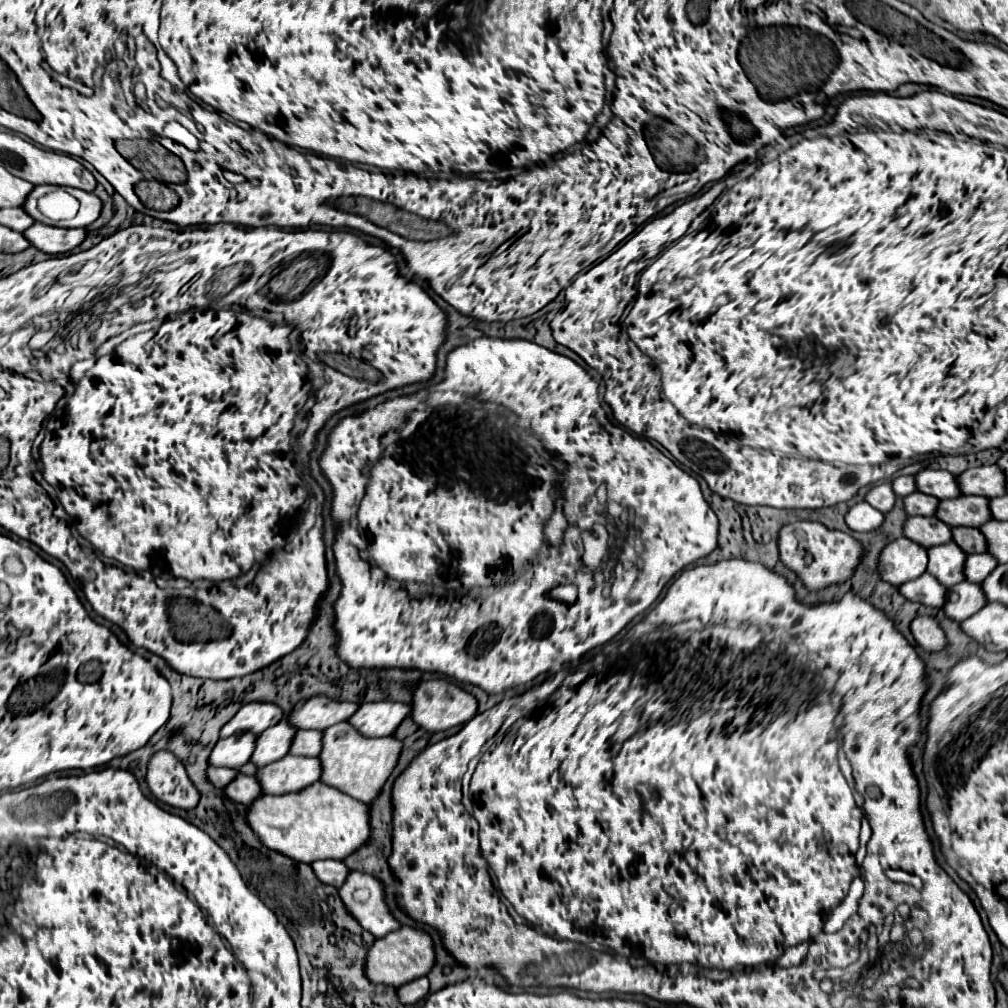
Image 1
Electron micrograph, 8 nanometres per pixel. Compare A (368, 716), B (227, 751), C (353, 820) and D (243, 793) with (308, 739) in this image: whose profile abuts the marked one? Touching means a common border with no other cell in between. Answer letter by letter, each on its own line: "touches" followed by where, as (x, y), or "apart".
A: apart
B: apart
C: apart
D: apart

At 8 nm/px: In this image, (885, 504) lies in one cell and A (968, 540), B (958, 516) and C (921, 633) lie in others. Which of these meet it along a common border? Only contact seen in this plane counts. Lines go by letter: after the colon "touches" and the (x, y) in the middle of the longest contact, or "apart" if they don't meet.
A: apart
B: apart
C: apart

